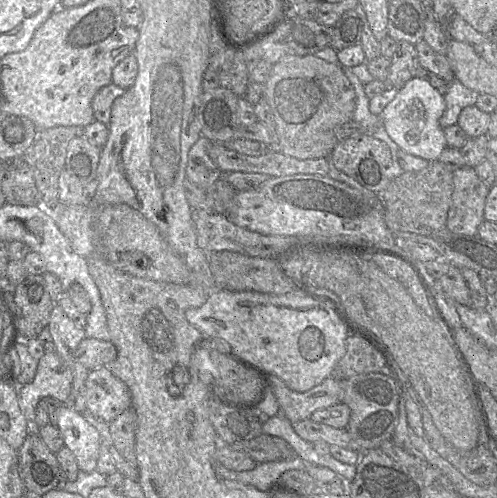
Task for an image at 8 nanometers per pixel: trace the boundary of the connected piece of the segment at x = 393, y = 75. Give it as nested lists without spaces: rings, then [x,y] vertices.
[[[398,41],[397,50],[391,58],[389,86],[400,89],[406,82],[416,77],[419,67],[421,66],[416,45],[407,41]]]

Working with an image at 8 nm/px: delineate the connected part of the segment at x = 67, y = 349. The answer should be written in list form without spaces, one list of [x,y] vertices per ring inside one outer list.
[[[56,304],[47,327],[53,338],[56,353],[63,360],[71,360],[80,342],[86,337],[84,327],[72,321]]]

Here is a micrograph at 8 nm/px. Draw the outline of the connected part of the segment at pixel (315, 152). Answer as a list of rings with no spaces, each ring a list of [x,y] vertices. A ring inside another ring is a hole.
[[[289,53],[273,64],[269,79],[264,84],[264,97],[274,117],[278,150],[297,159],[328,158],[339,142],[335,135],[336,126],[352,120],[356,107],[356,94],[343,67],[314,54]]]

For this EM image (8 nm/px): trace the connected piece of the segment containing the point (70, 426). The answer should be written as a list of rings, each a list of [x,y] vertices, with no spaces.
[[[64,404],[57,408],[57,427],[84,472],[96,471],[102,443],[101,433],[85,416]]]

